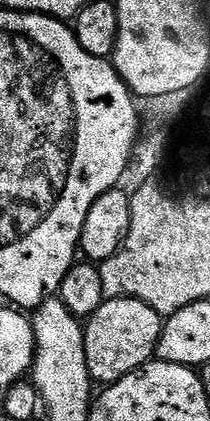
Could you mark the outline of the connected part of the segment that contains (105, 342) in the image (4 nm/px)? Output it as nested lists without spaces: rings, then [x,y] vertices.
[[[111,297],[84,322],[87,371],[98,386],[112,385],[114,381],[131,375],[148,361],[154,360],[161,338],[162,314],[134,297]]]

